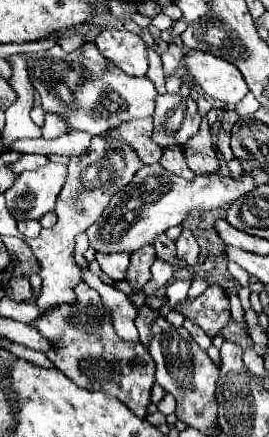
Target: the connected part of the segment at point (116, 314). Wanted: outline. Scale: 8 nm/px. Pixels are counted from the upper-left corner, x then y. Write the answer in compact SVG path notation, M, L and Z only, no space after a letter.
M77 257L79 267L83 267L83 275L85 275L85 283L89 287L93 287L99 295L101 295L101 303L107 309L109 317L113 319L113 329L115 333L123 339L123 341L139 341L139 333L135 327L135 317L137 317L137 309L133 307L133 303L129 301L129 297L123 291L117 291L111 285L101 283L101 279L97 275L93 275L87 269L87 261L83 257Z

